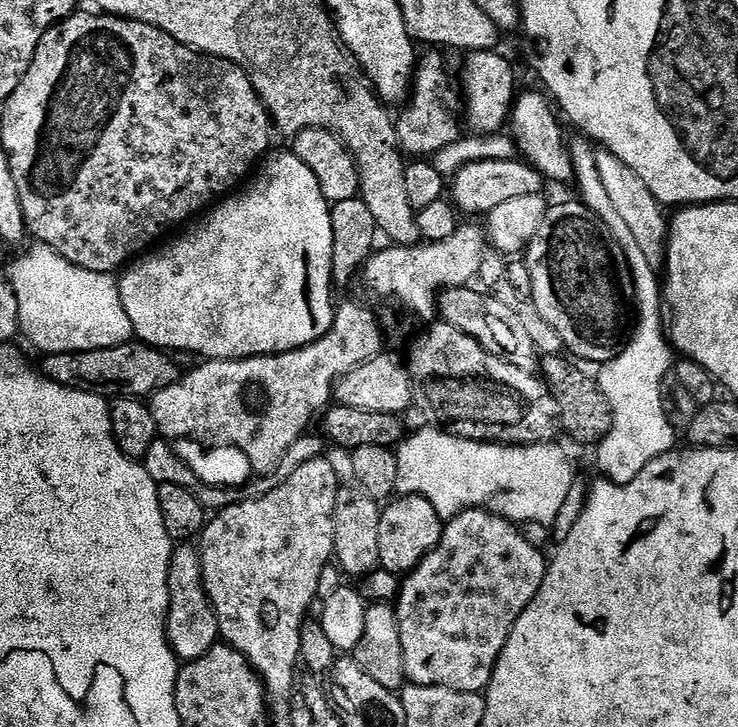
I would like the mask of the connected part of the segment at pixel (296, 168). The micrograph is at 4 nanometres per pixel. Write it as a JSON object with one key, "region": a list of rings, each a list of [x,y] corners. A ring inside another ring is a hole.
{"region":[[[284,150],[277,156],[271,156],[269,155],[255,169],[254,175],[247,181],[246,186],[219,201],[207,214],[201,215],[187,229],[189,232],[185,236],[180,236],[177,240],[169,239],[167,241],[169,244],[165,248],[157,247],[155,250],[141,255],[123,273],[125,276],[119,277],[122,306],[126,310],[126,318],[130,318],[137,341],[151,344],[154,348],[165,350],[177,348],[180,352],[197,352],[200,358],[209,360],[245,360],[251,356],[274,356],[278,352],[293,352],[296,348],[312,344],[331,330],[334,315],[334,303],[332,304],[334,285],[331,270],[331,207],[318,186],[318,178],[314,178],[314,173],[307,168],[306,162],[302,162],[302,158],[295,156],[291,150]]]}

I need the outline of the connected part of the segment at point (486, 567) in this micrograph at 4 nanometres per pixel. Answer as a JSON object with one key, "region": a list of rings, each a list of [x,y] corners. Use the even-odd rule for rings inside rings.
{"region":[[[468,508],[451,517],[434,550],[403,577],[400,595],[394,601],[398,634],[402,634],[405,677],[413,684],[442,686],[450,690],[483,693],[492,681],[498,658],[510,638],[514,622],[530,606],[544,581],[546,556],[523,539],[517,525],[483,508]]]}

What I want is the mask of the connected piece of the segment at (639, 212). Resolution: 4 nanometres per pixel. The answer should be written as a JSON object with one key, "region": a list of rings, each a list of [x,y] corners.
{"region":[[[603,150],[596,152],[598,172],[602,174],[602,186],[606,186],[606,194],[610,197],[610,202],[614,205],[614,210],[618,210],[622,222],[626,222],[630,234],[634,234],[634,239],[638,241],[638,247],[642,249],[642,254],[646,257],[646,262],[657,270],[663,269],[664,262],[668,254],[668,229],[670,227],[669,217],[664,217],[665,209],[650,194],[650,186],[622,162],[612,152]]]}

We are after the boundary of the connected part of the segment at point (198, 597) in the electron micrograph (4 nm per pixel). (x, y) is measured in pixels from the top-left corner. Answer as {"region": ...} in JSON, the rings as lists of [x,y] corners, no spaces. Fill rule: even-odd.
{"region":[[[184,542],[172,549],[168,593],[168,645],[172,647],[177,661],[202,658],[220,640],[220,627],[204,589],[199,551],[191,543]]]}

